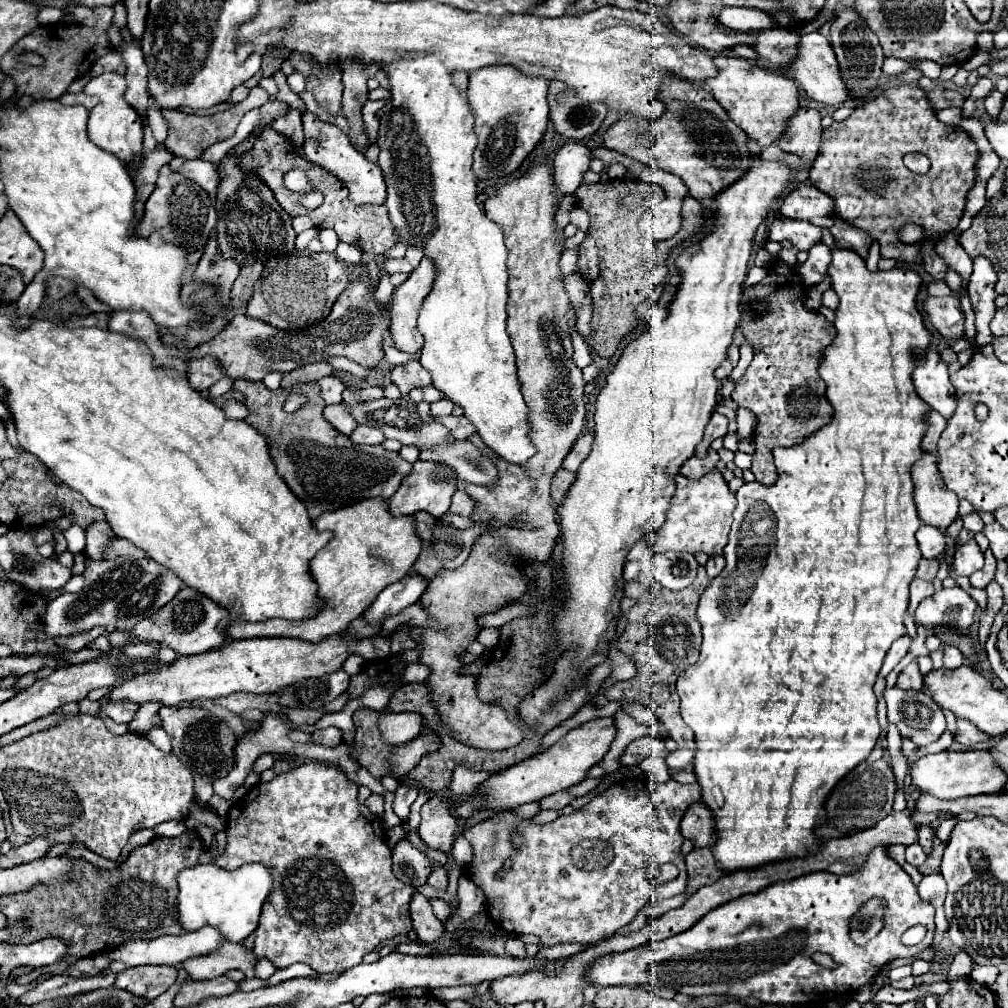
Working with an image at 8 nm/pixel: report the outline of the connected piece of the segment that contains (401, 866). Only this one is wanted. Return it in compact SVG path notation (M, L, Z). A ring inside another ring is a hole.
M399 841L393 849L393 875L411 885L421 887L427 883L427 877L431 873L431 861L417 851L409 841Z

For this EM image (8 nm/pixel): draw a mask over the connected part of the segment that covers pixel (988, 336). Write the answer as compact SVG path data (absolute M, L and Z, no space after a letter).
M975 257L973 259L973 273L967 281L967 293L969 299L973 303L973 311L975 311L975 327L977 327L977 337L975 343L977 347L985 347L985 345L995 345L995 339L989 323L995 315L995 283L997 283L997 271L993 267L993 263L987 257Z

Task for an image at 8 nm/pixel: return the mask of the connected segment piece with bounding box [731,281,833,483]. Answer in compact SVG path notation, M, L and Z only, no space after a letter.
M765 281L743 289L747 295L745 307L751 319L741 321L739 331L751 347L759 349L755 351L745 375L735 383L735 393L731 393L731 399L739 407L757 415L751 471L759 483L771 483L777 477L771 455L773 447L797 445L797 441L805 439L813 429L829 423L829 413L833 413L829 401L825 401L825 383L817 377L817 353L833 341L833 325L819 311L809 311L803 299L797 303L775 303L781 289L783 285Z

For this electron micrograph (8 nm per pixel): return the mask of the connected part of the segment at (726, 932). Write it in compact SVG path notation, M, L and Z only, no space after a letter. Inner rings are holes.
M879 845L875 847L871 853L869 853L869 859L867 859L867 865L857 871L855 875L833 875L833 873L809 873L809 875L803 875L803 877L797 877L797 879L789 879L789 881L779 881L779 883L773 883L769 885L767 889L761 889L753 895L747 895L747 897L737 897L733 901L727 901L725 905L719 905L717 909L709 911L707 917L701 917L701 921L697 921L697 925L693 925L693 929L687 929L685 933L679 933L677 937L671 937L671 939L665 939L665 941L649 941L645 943L641 949L633 949L629 953L613 953L609 957L601 957L601 961L595 961L589 969L589 979L601 987L609 987L609 985L631 985L631 987L639 987L639 985L659 985L659 987L665 987L665 989L671 989L675 993L681 993L681 995L687 995L687 997L703 997L703 995L731 995L731 997L739 997L739 999L757 999L761 1003L781 1003L781 1005L801 1005L801 1007L809 1007L809 1005L825 1005L833 999L837 999L839 995L849 995L849 993L855 993L857 989L861 989L867 981L871 981L885 965L889 965L891 961L895 959L909 959L909 957L915 957L917 953L921 953L925 947L931 945L931 939L933 939L933 931L935 931L935 909L933 905L921 901L919 893L917 893L917 885L913 883L913 879L909 877L909 873L905 873L905 869L889 855L889 847L887 845ZM869 897L883 897L885 899L885 905L887 905L887 913L885 913L885 927L881 929L881 933L871 939L871 945L865 945L865 947L857 947L851 939L849 939L849 919L851 915L869 899ZM913 925L923 925L927 929L927 935L923 937L921 943L913 945L913 947L907 947L901 943L901 935L913 927ZM815 955L829 955L831 961L833 961L833 967L823 967L821 963L815 961Z

